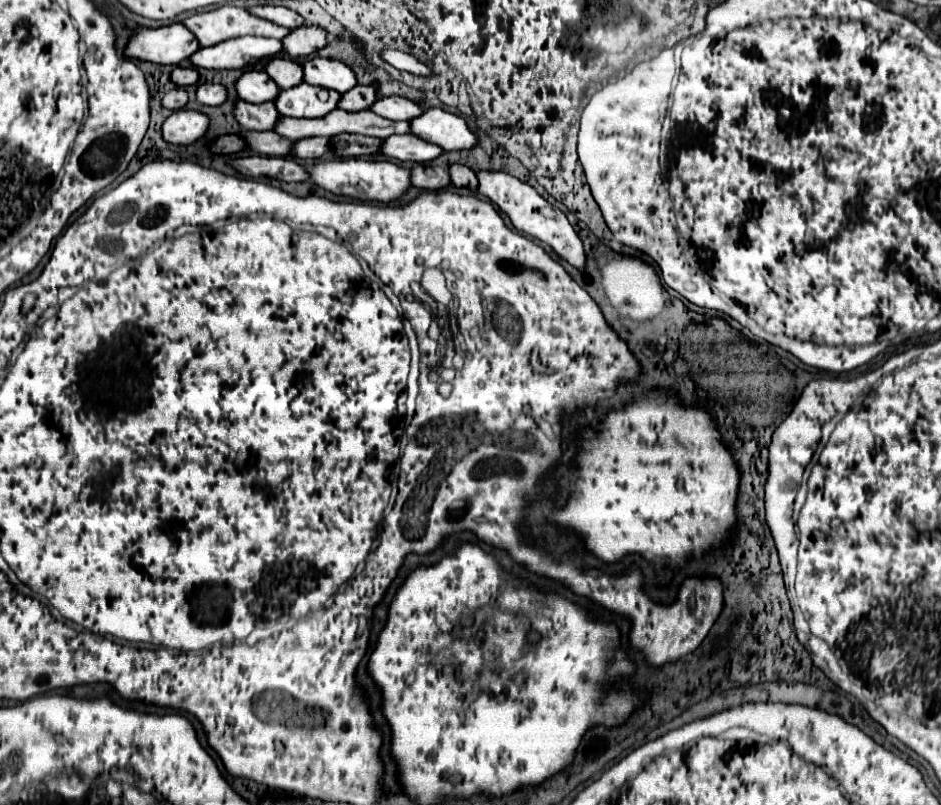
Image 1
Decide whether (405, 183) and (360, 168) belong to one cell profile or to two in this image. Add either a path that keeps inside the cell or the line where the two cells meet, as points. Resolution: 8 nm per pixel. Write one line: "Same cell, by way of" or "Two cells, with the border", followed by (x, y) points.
Same cell, by way of (396, 185), (389, 173)

